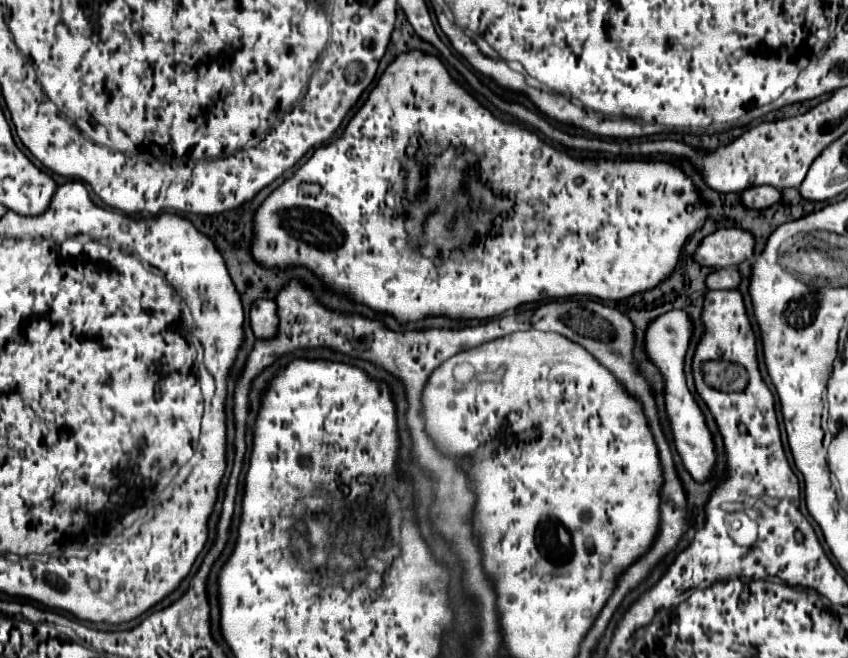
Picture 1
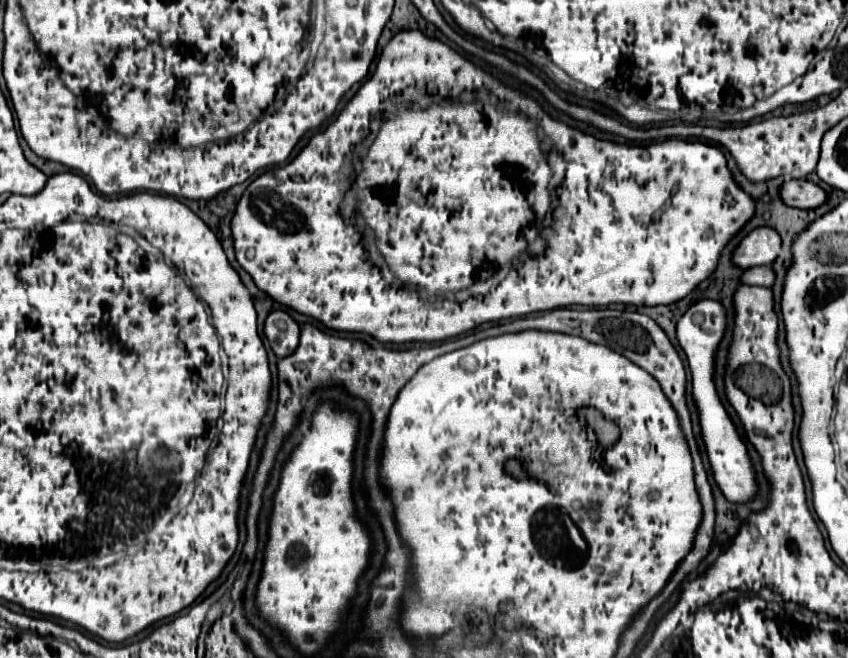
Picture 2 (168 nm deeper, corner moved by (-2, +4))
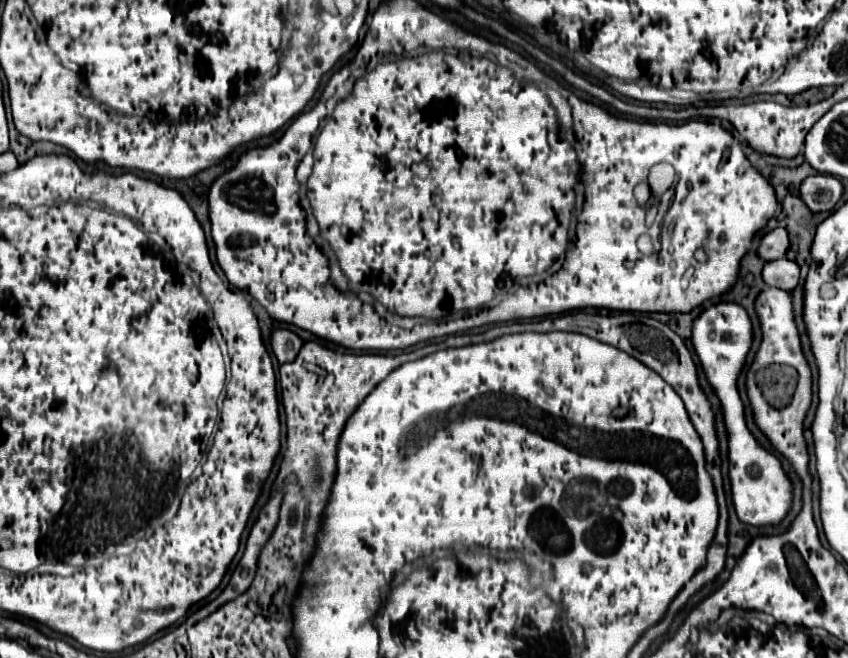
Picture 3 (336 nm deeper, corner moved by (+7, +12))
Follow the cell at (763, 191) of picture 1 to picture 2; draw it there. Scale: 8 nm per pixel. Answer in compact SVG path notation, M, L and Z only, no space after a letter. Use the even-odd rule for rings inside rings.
M785 180L781 188L781 198L793 208L817 210L827 202L827 192L809 180Z

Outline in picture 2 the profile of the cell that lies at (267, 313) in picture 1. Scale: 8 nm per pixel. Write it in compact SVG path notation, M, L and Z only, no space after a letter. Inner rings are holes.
M277 310L277 312L271 312L267 316L265 336L267 336L273 352L277 354L277 358L291 356L297 350L299 332L301 330L299 330L297 322L289 314Z

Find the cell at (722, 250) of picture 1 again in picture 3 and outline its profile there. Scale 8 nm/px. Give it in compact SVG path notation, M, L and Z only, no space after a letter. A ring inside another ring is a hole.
M774 228L762 236L762 242L758 246L758 256L762 260L776 260L784 256L784 248L788 248L788 234L784 228Z

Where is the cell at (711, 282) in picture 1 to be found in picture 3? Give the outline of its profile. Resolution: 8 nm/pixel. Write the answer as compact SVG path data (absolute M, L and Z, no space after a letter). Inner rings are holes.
M772 260L766 262L762 268L762 280L768 286L776 286L782 290L792 290L800 282L800 268L798 264L792 264L792 260Z

